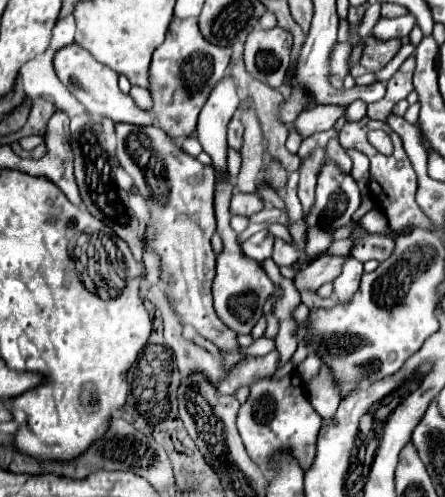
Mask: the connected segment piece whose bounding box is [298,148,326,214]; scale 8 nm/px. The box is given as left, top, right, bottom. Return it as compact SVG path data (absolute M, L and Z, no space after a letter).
M318 148L314 154L302 162L300 166L300 184L298 184L298 198L304 206L304 214L310 214L310 206L314 206L314 190L316 190L316 174L326 158L326 150Z

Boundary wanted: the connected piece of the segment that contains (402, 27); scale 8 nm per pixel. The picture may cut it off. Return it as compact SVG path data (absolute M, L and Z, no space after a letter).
M412 14L402 18L380 18L376 26L372 28L372 36L378 40L390 40L390 38L404 38L410 34L412 26L416 24L416 18Z

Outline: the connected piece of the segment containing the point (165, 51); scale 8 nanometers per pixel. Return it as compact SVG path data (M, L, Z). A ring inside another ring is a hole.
M196 18L170 22L166 40L154 50L148 70L150 96L154 102L152 112L170 138L190 138L196 134L198 114L206 104L210 90L214 90L214 86L224 78L230 52L230 48L220 48L206 42L198 30Z

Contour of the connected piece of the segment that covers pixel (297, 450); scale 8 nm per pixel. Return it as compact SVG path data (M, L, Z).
M290 372L284 378L268 376L260 378L258 382L252 382L250 396L238 410L236 426L250 458L262 470L268 468L268 458L276 450L284 448L290 448L294 458L300 462L300 466L308 470L316 452L316 436L322 426L322 418L308 402L304 394L304 382L298 378L298 374Z

